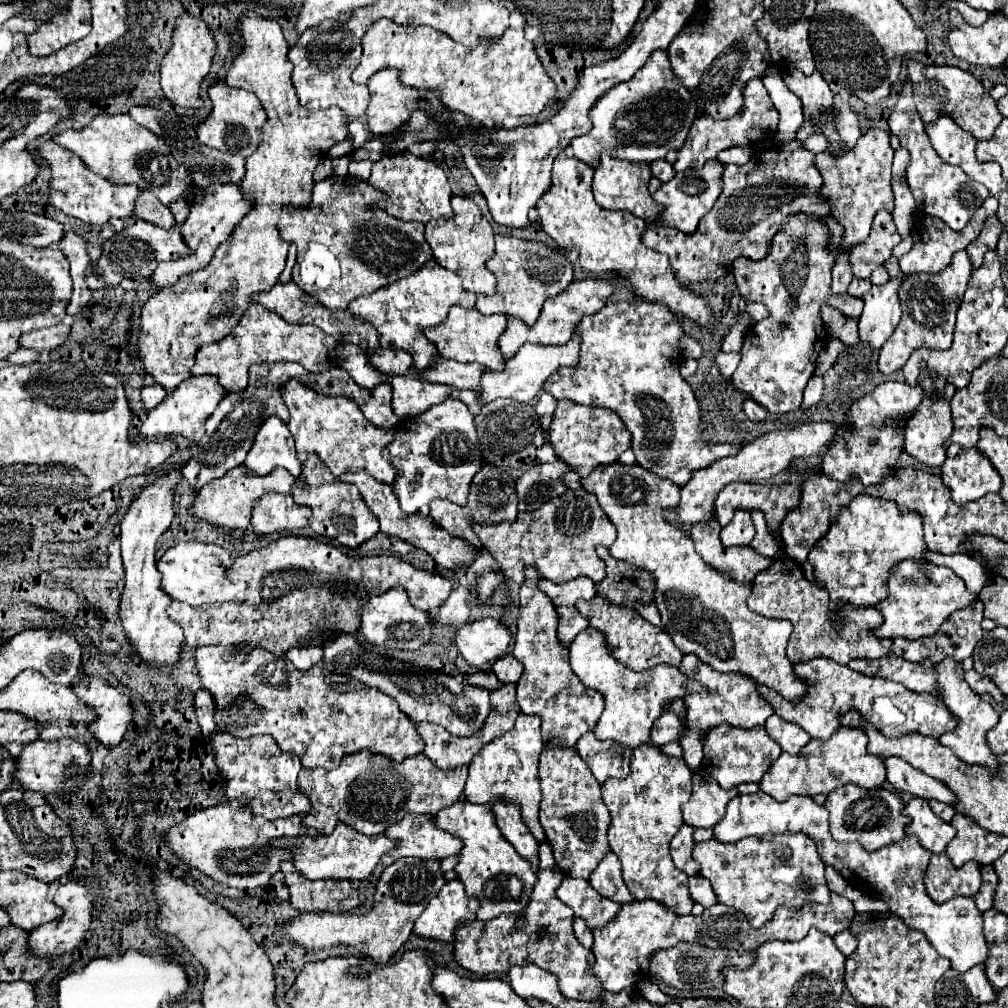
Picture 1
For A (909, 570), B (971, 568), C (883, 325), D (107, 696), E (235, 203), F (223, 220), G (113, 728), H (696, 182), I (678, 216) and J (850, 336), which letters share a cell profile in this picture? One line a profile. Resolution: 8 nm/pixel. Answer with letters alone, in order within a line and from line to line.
A
B
C
D G
E F
H I
J

